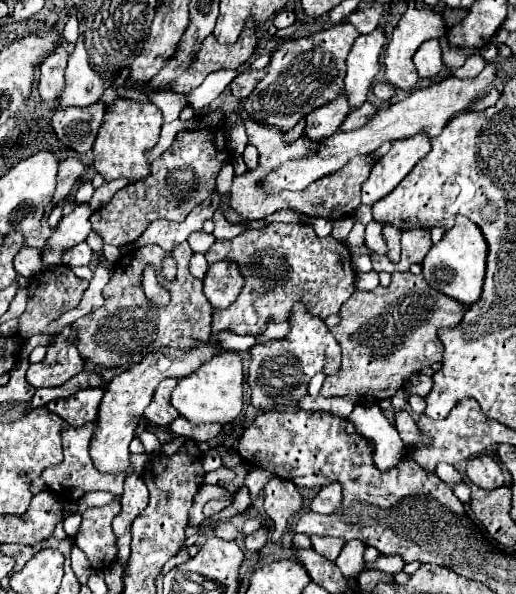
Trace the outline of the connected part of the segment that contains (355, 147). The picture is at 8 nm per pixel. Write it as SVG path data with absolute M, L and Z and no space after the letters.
M491 61L487 63L487 67L473 79L457 79L457 77L447 77L439 83L433 83L425 89L419 89L411 95L407 95L403 101L395 101L391 107L381 109L365 127L357 129L357 131L337 131L333 133L329 139L323 141L321 149L307 157L307 159L299 159L299 161L287 161L281 167L277 167L277 171L273 171L267 179L265 179L265 189L267 193L277 193L281 189L305 189L309 183L317 181L321 175L329 175L337 169L341 169L349 159L353 159L355 155L367 155L373 153L375 149L379 149L385 141L397 141L397 139L409 139L417 133L427 133L429 139L441 135L443 127L459 113L463 113L465 109L469 109L481 95L485 89L491 87L491 83L497 79L497 71L499 71L499 63Z

